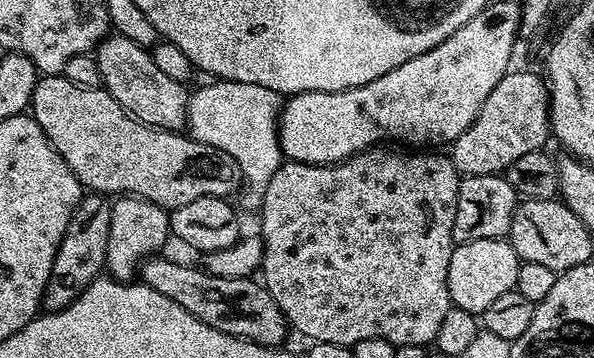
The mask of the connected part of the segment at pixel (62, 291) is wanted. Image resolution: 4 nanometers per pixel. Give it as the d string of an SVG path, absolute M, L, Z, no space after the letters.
M96 193L82 194L75 213L71 213L71 221L67 225L67 233L63 233L63 241L59 241L59 249L55 253L55 265L51 265L51 277L45 286L41 298L41 306L46 312L62 311L87 285L91 285L105 271L105 254L107 253L107 233L111 229L111 203L106 196Z

